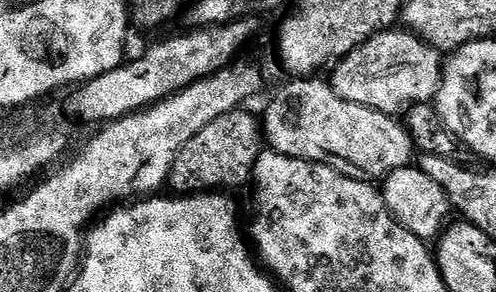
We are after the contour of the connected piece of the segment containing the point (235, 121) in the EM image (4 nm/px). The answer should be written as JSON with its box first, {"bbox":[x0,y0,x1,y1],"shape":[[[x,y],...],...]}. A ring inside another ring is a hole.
{"bbox":[169,108,261,194],"shape":[[[246,108],[213,119],[209,127],[197,131],[177,155],[171,168],[169,185],[176,194],[206,193],[208,191],[232,191],[252,180],[255,164],[261,152],[261,121],[258,116],[246,113]]]}

